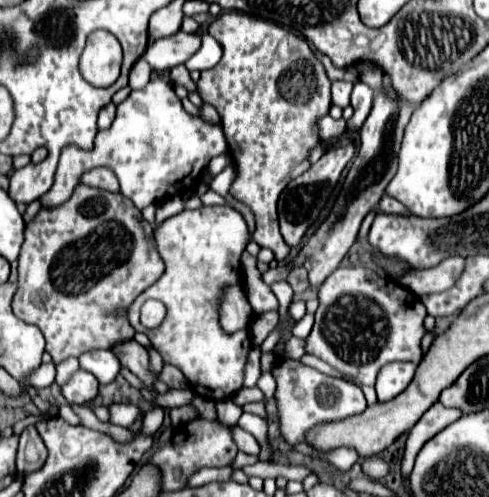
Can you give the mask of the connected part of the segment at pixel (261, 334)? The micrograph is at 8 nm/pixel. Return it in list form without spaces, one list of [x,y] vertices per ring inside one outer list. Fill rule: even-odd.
[[[263,313],[263,315],[257,315],[253,319],[253,323],[249,325],[249,333],[251,333],[251,339],[255,345],[261,345],[265,341],[265,337],[275,329],[277,325],[277,313]]]

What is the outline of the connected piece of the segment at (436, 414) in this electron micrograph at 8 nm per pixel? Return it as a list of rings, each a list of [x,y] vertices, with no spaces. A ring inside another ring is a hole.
[[[439,401],[425,411],[425,415],[417,421],[417,425],[409,431],[407,437],[407,445],[405,445],[405,453],[401,459],[401,477],[403,481],[407,481],[411,469],[413,469],[413,459],[417,457],[419,449],[433,437],[437,435],[441,429],[445,429],[447,425],[451,425],[453,421],[457,421],[463,413],[459,409],[449,409],[443,407]]]

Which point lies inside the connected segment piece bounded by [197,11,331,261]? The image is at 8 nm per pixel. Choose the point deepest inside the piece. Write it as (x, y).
(270, 90)

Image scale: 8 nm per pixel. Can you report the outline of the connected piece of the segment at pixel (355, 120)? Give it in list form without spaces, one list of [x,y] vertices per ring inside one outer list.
[[[357,81],[355,87],[353,87],[353,93],[351,93],[351,107],[355,109],[353,117],[349,119],[349,131],[359,131],[363,121],[367,119],[367,113],[371,111],[371,101],[373,101],[373,91]]]

